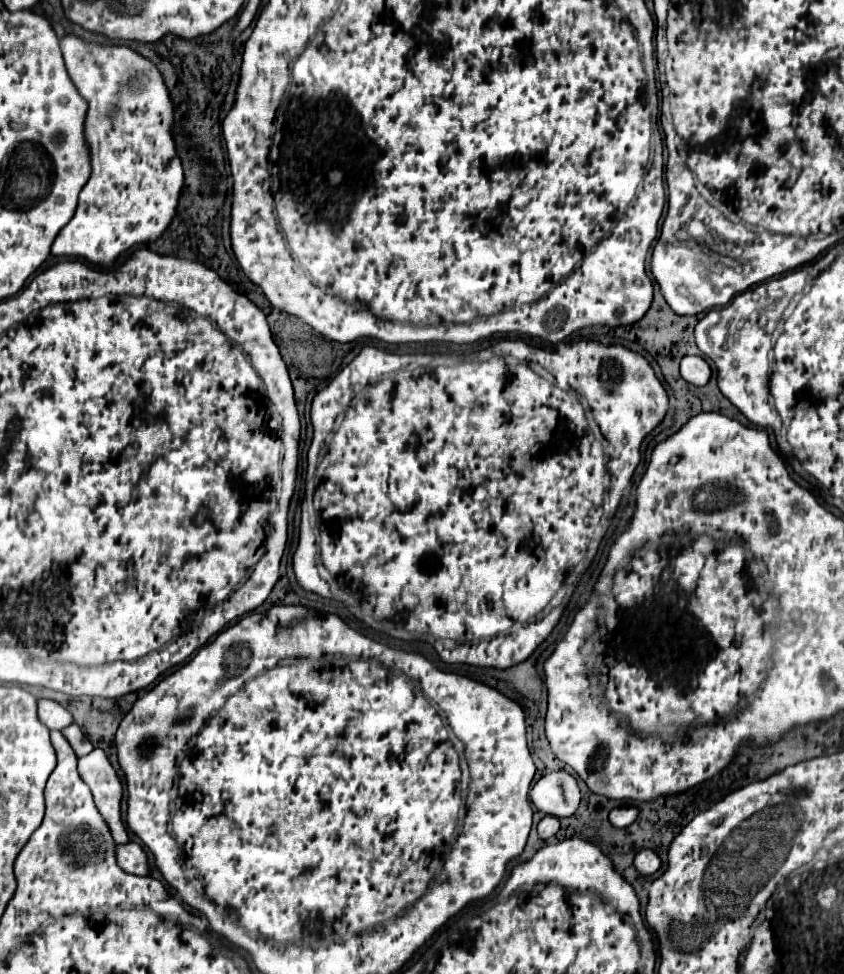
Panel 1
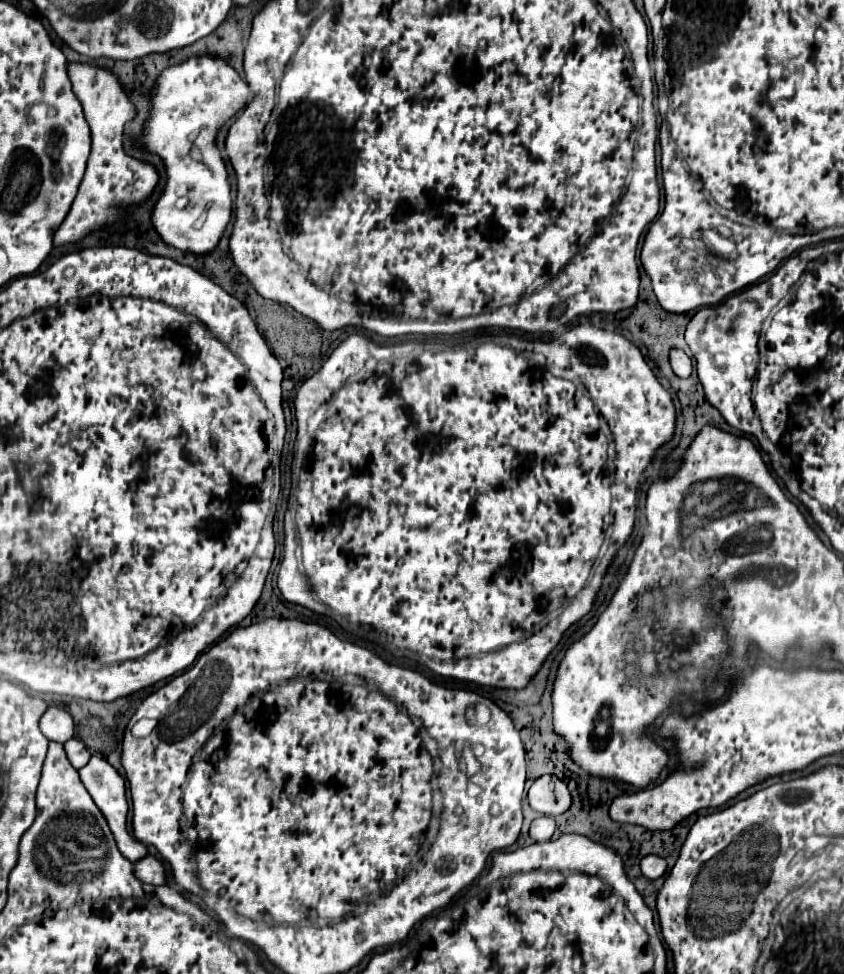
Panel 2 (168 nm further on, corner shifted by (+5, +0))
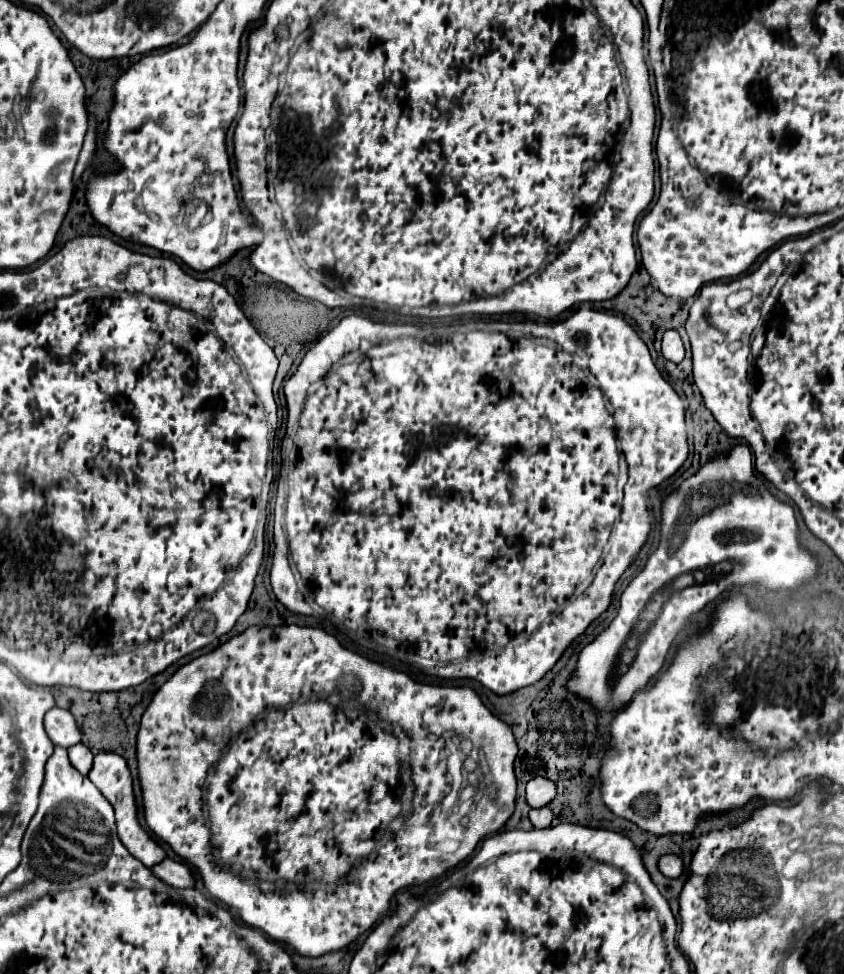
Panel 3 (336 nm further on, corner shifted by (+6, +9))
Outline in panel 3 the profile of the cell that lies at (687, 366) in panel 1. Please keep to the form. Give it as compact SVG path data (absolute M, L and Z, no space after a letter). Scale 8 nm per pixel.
M666 331L664 339L662 339L662 353L666 359L674 361L674 363L682 363L684 359L684 343L678 335L678 331Z

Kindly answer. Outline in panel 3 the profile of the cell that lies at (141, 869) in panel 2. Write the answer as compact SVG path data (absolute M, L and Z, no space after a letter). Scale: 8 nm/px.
M162 859L160 863L156 863L152 869L150 869L158 879L162 879L164 883L168 885L174 885L174 887L192 887L194 885L194 879L190 875L190 869L180 863L180 861L172 861L172 859Z

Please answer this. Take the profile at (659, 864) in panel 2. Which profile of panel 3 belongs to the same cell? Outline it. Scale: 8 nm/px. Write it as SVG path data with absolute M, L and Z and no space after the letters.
M662 855L658 859L658 869L666 875L666 877L678 877L684 871L684 863L678 855Z

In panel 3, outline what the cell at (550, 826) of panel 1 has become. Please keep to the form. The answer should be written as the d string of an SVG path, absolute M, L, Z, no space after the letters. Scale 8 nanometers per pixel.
M540 807L540 809L532 809L530 811L530 821L536 829L544 829L544 827L550 827L552 825L552 811L548 807Z

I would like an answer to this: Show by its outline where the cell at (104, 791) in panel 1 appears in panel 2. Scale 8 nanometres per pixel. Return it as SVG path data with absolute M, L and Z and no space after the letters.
M93 756L89 760L89 764L79 770L79 776L81 776L81 782L85 784L87 792L91 794L93 802L105 814L105 818L109 822L109 828L111 828L111 832L115 836L115 842L119 846L119 852L125 858L129 858L131 862L137 862L137 860L145 858L147 856L147 848L141 842L133 840L133 836L127 832L127 812L129 812L129 804L127 804L127 798L125 798L125 780L123 780L123 776L107 760L97 758L97 756Z

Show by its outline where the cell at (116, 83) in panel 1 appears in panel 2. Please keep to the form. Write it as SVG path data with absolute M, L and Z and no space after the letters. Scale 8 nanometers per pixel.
M69 64L69 78L91 128L93 144L75 202L55 234L55 246L77 242L89 232L115 222L119 216L123 216L121 204L145 202L159 180L159 174L151 164L135 160L123 150L123 128L129 120L135 118L135 108L127 98L119 78L89 64Z

